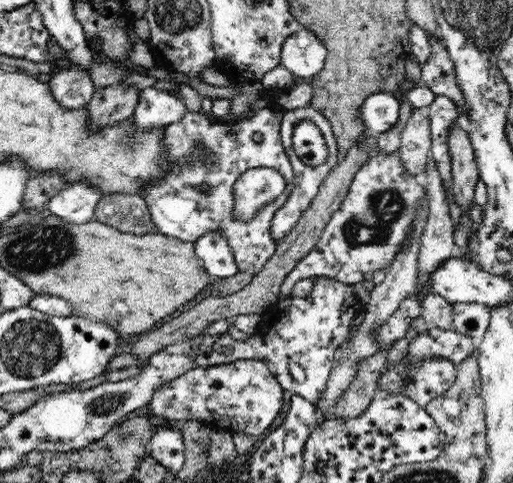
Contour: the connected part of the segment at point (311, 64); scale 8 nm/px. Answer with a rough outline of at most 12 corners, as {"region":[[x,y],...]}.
{"region":[[303,27],[286,38],[281,65],[300,78],[316,76],[325,43]]}

